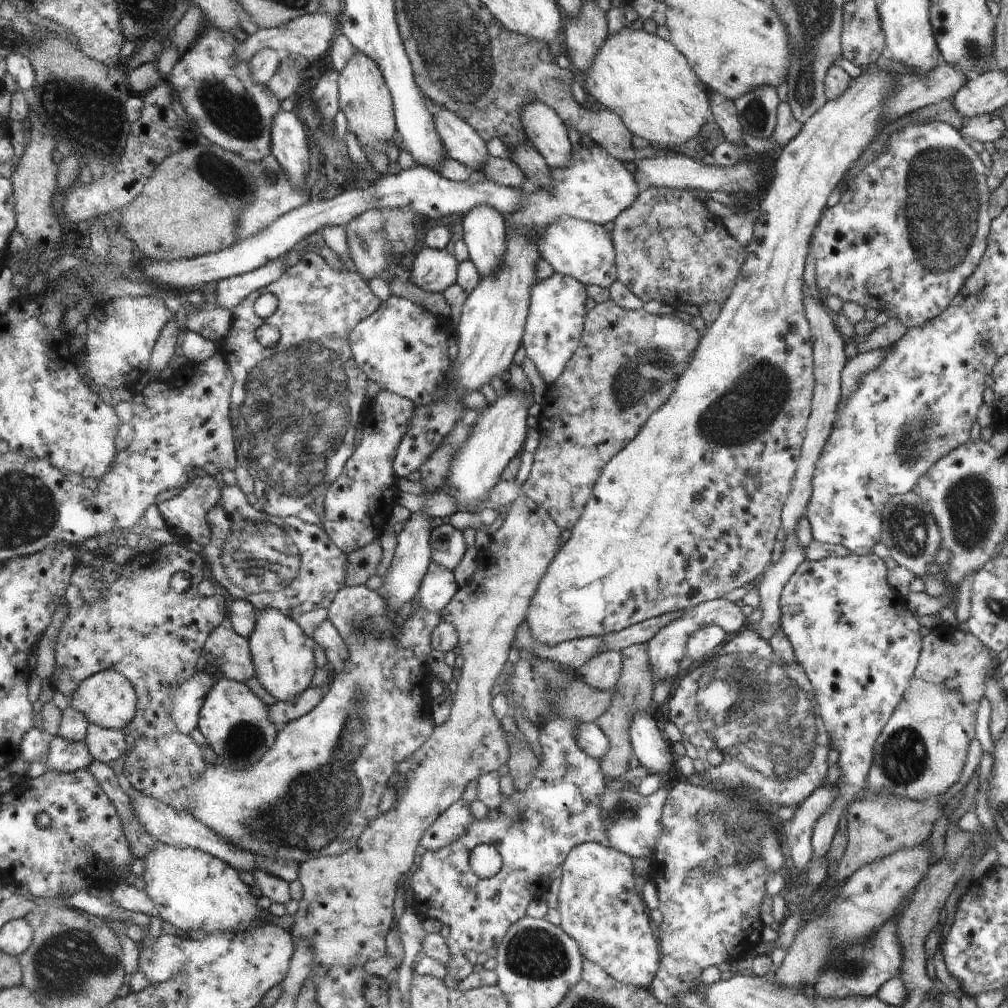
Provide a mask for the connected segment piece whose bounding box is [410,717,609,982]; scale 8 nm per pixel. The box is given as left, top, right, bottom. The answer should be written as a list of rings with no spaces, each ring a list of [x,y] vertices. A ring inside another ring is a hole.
[[[562,717],[556,718],[552,722],[549,722],[548,725],[544,725],[542,728],[539,728],[540,735],[538,736],[540,742],[540,750],[542,750],[542,762],[539,762],[538,770],[536,770],[534,775],[534,780],[528,784],[528,788],[526,790],[515,790],[512,796],[508,796],[508,800],[503,800],[500,803],[500,806],[496,808],[496,810],[490,810],[488,812],[488,816],[482,820],[474,819],[474,822],[468,826],[466,829],[466,834],[464,836],[460,836],[454,844],[450,844],[450,846],[446,846],[446,848],[442,848],[442,850],[437,850],[436,852],[427,850],[421,856],[421,863],[419,864],[418,870],[410,875],[411,883],[410,890],[413,895],[413,909],[417,917],[424,918],[434,918],[436,920],[440,920],[442,924],[446,924],[450,926],[450,935],[448,936],[446,941],[446,946],[448,946],[450,950],[450,962],[447,966],[447,972],[450,974],[451,978],[454,978],[460,982],[464,980],[467,976],[472,974],[474,970],[474,966],[477,964],[476,956],[480,954],[480,952],[486,954],[486,956],[495,958],[497,956],[497,950],[500,948],[501,942],[504,940],[506,933],[509,932],[509,929],[512,928],[513,924],[516,921],[520,921],[525,915],[528,906],[530,906],[530,902],[534,902],[534,900],[538,900],[540,896],[542,896],[542,878],[544,878],[544,874],[548,872],[552,872],[556,866],[560,866],[560,864],[564,864],[566,859],[568,858],[568,854],[572,852],[574,848],[578,845],[581,845],[584,842],[595,842],[603,844],[605,847],[608,847],[608,830],[606,830],[605,820],[602,816],[601,804],[602,804],[602,794],[605,793],[607,789],[607,782],[605,778],[605,773],[601,769],[601,764],[599,759],[592,758],[590,755],[586,754],[584,750],[581,749],[577,744],[577,734],[578,734],[579,724],[577,720],[574,718],[566,718]],[[480,844],[488,844],[494,845],[496,850],[500,853],[502,860],[502,868],[500,868],[500,872],[496,874],[496,876],[492,876],[492,878],[478,878],[472,869],[470,868],[470,854],[476,846]]]

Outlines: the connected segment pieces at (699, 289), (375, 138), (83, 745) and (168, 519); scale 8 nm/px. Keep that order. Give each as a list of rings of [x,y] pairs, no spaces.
[[[643,188],[637,200],[614,221],[610,234],[617,252],[617,280],[643,303],[656,300],[674,308],[683,304],[696,304],[699,307],[705,302],[723,305],[736,288],[745,266],[744,248],[740,248],[740,244],[726,232],[720,217],[708,212],[708,208],[688,190]]]
[[[355,51],[338,74],[338,90],[339,109],[346,116],[347,130],[356,136],[361,149],[385,152],[388,143],[392,143],[396,136],[396,111],[392,92],[378,64],[369,55]]]
[[[58,736],[51,739],[50,758],[46,760],[46,768],[58,772],[74,772],[89,769],[95,760],[87,741],[72,742]]]
[[[214,475],[199,476],[194,479],[194,482],[190,483],[190,486],[185,487],[180,494],[161,502],[157,507],[169,528],[173,528],[183,536],[190,536],[198,544],[207,547],[211,543],[213,535],[209,514],[215,506],[220,504],[222,497],[223,490]]]

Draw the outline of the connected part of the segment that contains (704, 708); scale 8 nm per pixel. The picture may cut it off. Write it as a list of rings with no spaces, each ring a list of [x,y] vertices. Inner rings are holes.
[[[753,627],[742,630],[740,634],[735,634],[728,638],[722,646],[719,646],[713,651],[710,656],[701,660],[700,665],[693,671],[689,672],[682,680],[679,680],[674,694],[668,704],[668,720],[675,723],[676,728],[682,734],[684,740],[691,742],[698,752],[698,758],[706,764],[706,768],[710,770],[710,778],[714,782],[714,786],[722,788],[722,786],[742,786],[742,788],[750,788],[754,790],[754,794],[758,794],[756,798],[760,798],[758,802],[768,802],[773,804],[776,808],[788,806],[796,808],[804,804],[806,796],[810,796],[817,788],[824,786],[827,783],[826,770],[828,760],[826,754],[830,750],[830,744],[827,741],[822,741],[820,737],[822,734],[826,736],[826,728],[823,724],[822,718],[819,716],[818,702],[815,701],[814,688],[812,683],[808,680],[808,676],[804,672],[802,666],[796,660],[792,664],[782,662],[782,658],[774,652],[773,647],[769,642],[763,639],[759,634],[753,630]]]

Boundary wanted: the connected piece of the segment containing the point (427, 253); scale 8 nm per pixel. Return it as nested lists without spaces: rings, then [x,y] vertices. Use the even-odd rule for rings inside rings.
[[[422,246],[417,252],[412,269],[406,274],[416,286],[433,293],[442,293],[457,282],[460,264],[453,252]]]

